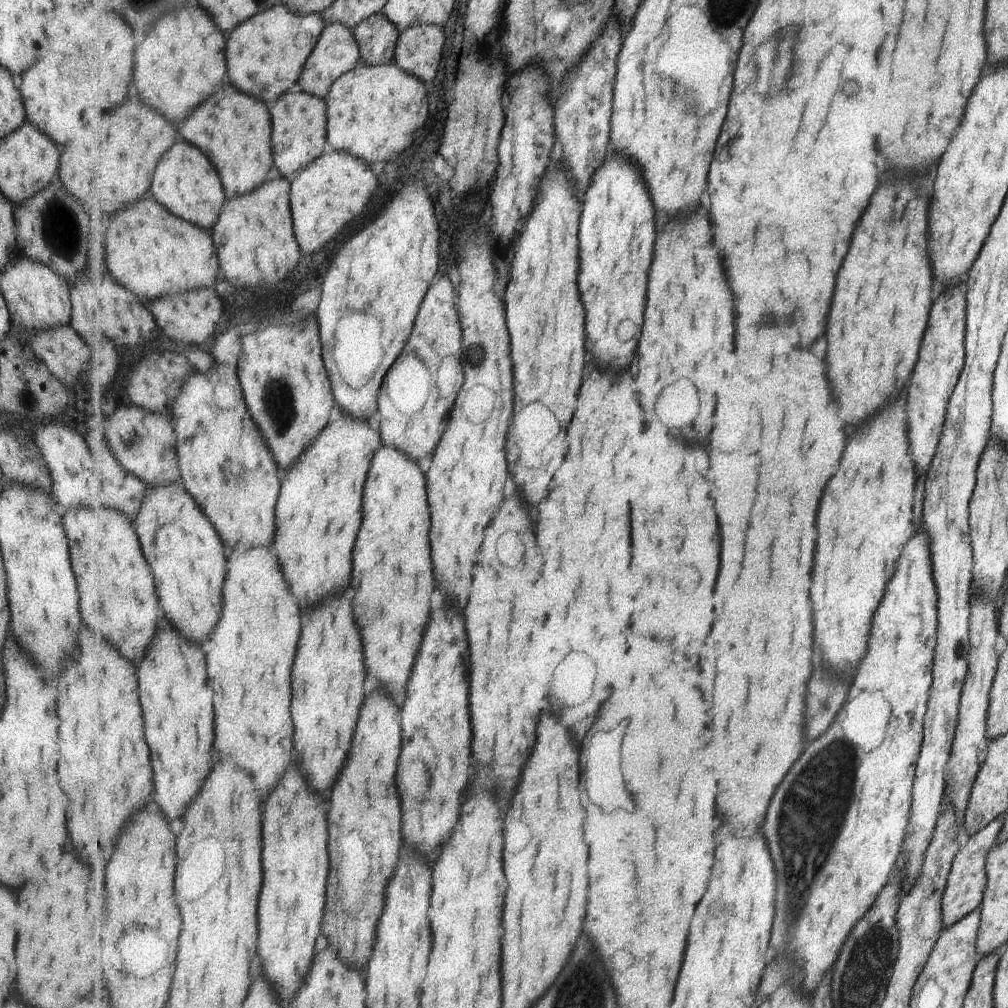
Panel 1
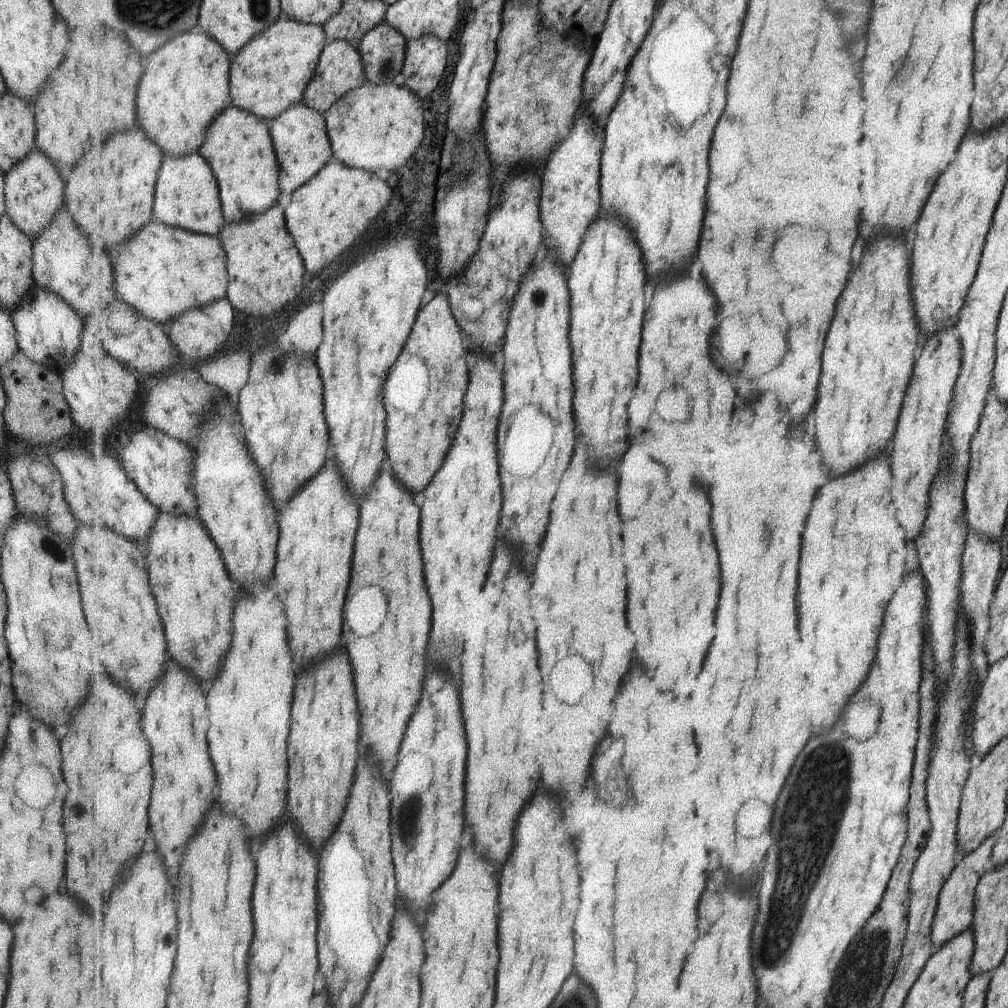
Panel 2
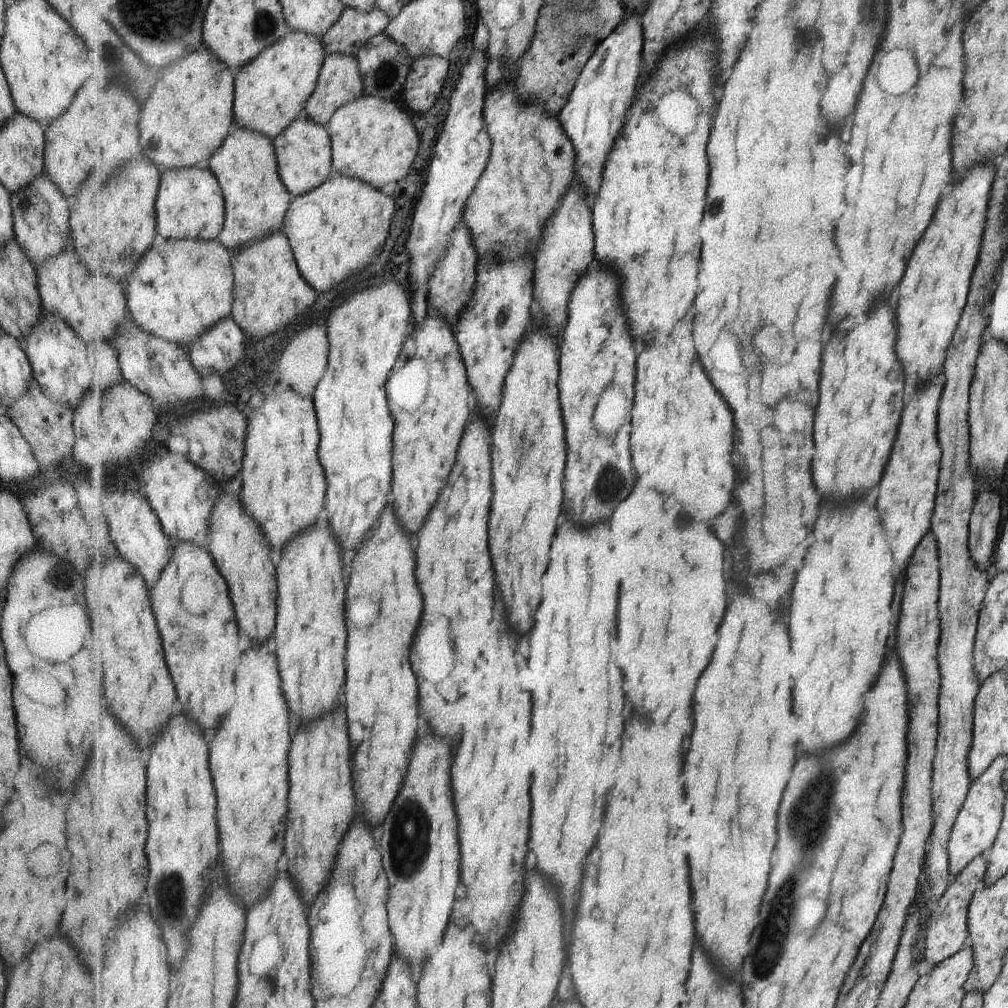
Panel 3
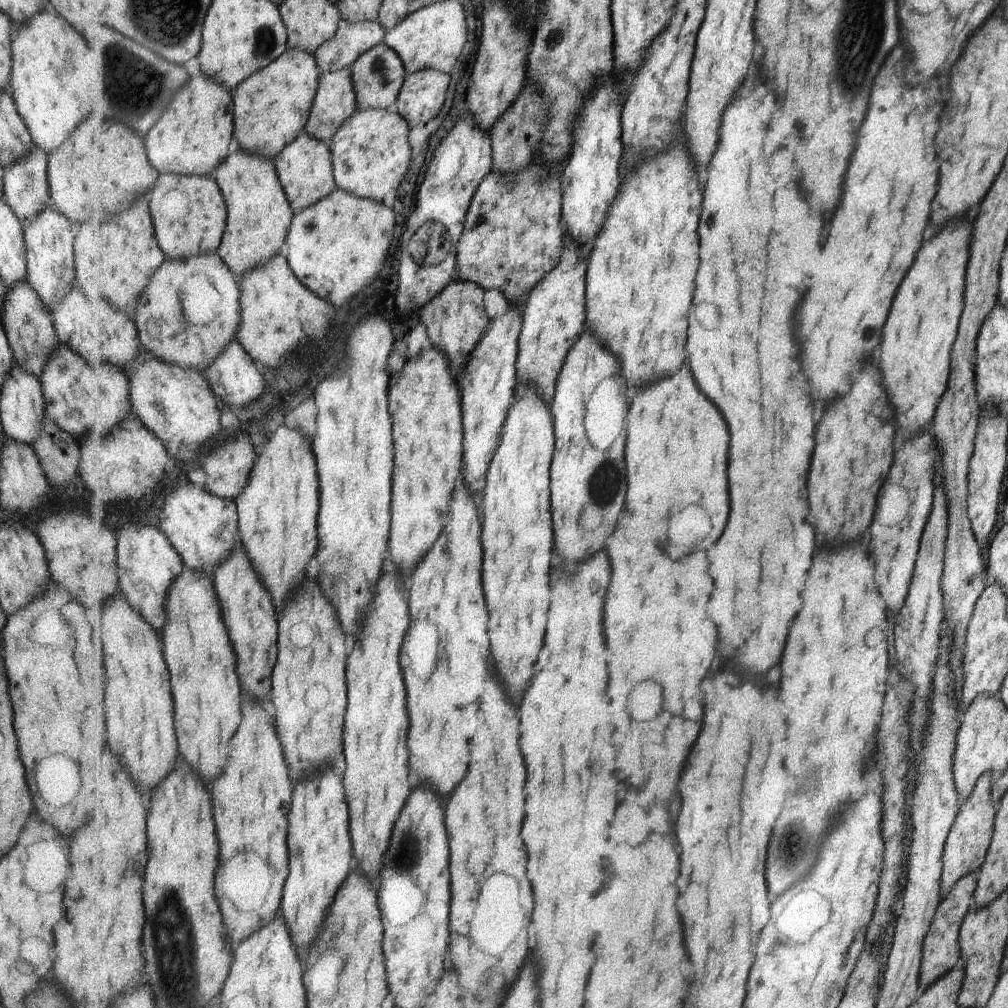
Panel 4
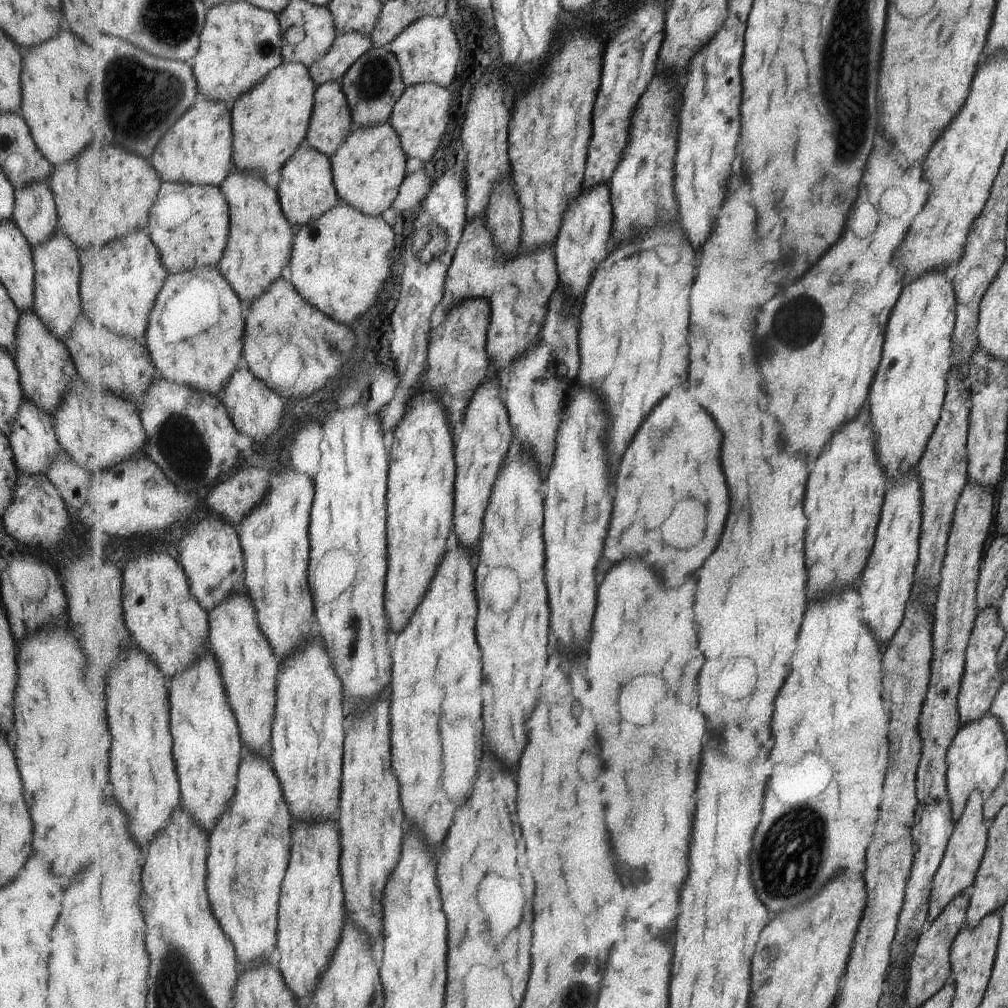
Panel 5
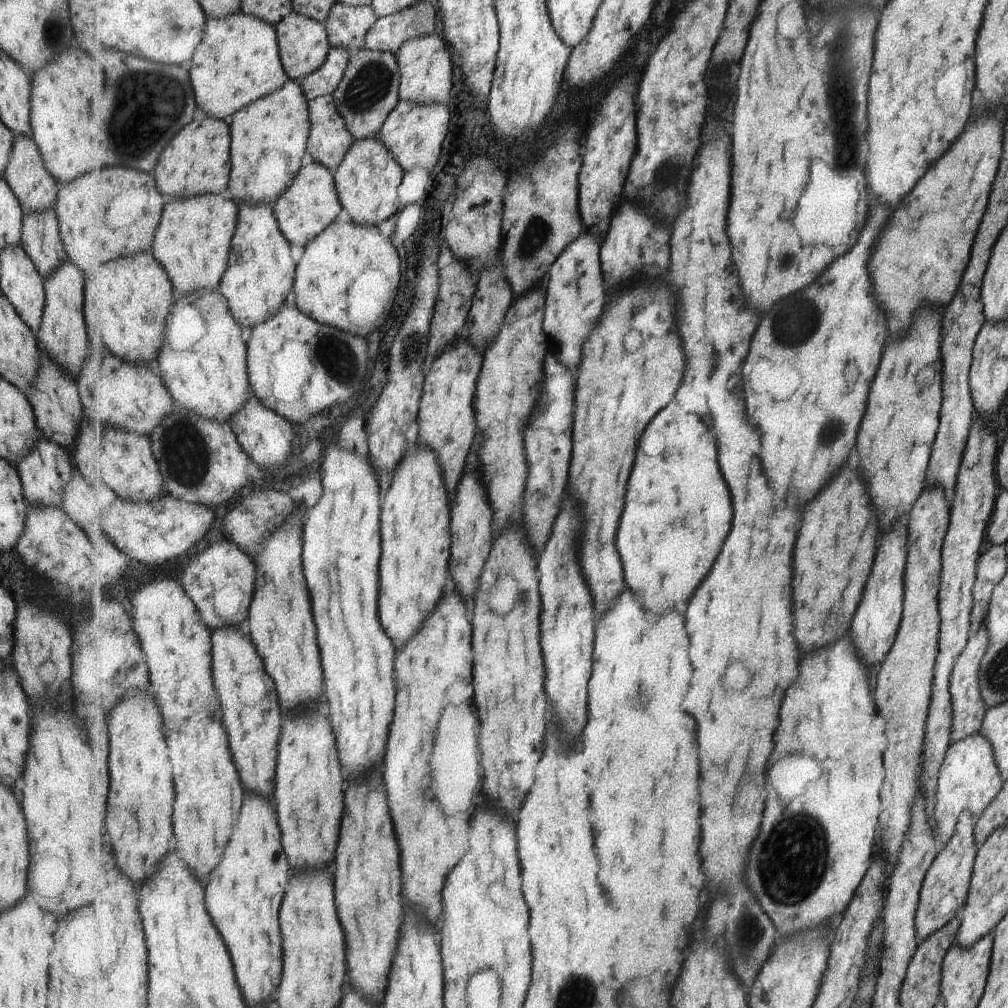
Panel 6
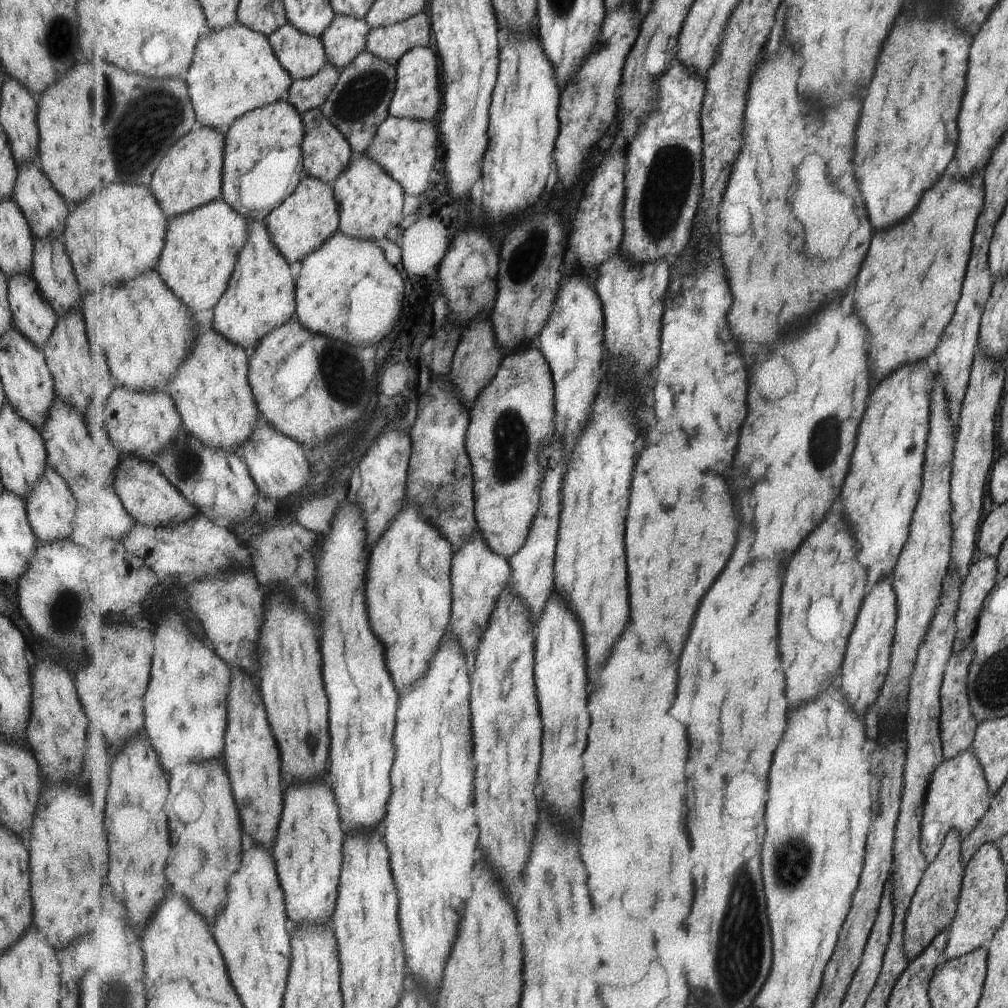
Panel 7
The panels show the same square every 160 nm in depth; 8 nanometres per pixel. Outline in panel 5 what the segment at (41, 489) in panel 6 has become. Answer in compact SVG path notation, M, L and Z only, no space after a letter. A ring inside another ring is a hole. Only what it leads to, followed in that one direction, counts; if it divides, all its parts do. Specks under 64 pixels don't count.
M23 399L14 416L8 441L17 472L25 475L44 474L61 450L55 436L52 418L44 410L35 406L31 401Z

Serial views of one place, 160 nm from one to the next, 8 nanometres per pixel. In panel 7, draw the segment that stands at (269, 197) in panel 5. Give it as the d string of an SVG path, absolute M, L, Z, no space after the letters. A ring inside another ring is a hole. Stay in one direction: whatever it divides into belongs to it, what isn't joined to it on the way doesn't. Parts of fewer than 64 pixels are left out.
M265 220L249 222L251 236L240 254L227 292L215 308L215 330L252 353L275 328L285 326L295 314L296 280L290 262L274 245Z

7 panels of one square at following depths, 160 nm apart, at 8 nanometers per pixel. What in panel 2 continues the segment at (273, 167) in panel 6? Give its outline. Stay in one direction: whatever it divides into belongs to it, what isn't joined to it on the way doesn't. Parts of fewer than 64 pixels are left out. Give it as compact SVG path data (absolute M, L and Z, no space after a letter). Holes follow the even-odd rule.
M281 16L275 24L257 35L231 65L231 102L259 118L274 121L304 99L327 45L323 25L302 23Z

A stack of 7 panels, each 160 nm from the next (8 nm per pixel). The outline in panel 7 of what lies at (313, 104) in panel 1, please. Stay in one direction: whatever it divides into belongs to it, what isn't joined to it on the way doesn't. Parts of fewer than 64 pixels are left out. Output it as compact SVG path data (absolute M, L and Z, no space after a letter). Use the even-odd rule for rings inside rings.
M304 175L291 198L265 217L265 224L274 245L283 256L290 263L297 260L303 262L340 230L341 219L338 202L334 195L334 185Z

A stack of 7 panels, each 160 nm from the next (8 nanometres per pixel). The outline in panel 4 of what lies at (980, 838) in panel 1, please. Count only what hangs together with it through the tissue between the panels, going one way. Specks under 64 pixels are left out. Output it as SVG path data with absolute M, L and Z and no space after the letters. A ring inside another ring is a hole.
M973 872L957 880L945 898L942 898L941 904L937 906L933 920L930 922L929 932L922 941L922 958L918 977L921 992L961 962L957 934L963 917L972 906L972 894L976 887L975 876L976 872Z

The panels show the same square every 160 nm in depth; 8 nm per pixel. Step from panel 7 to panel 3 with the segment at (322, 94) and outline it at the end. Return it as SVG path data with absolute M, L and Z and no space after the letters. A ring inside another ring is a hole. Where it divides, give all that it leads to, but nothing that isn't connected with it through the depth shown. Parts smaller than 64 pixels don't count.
M351 7L343 11L341 18L321 38L327 55L341 53L350 57L357 56L362 46L365 46L374 36L385 33L390 23L390 16L379 8L366 13Z

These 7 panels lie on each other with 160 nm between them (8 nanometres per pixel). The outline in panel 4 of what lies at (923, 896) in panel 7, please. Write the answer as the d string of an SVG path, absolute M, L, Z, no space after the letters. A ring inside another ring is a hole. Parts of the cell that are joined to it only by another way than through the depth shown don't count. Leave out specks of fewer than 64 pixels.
M991 773L979 775L971 794L966 798L965 803L959 807L953 824L949 829L945 848L942 850L942 870L939 888L939 898L941 900L945 898L945 895L951 890L957 880L969 873L977 872L984 861L992 835L994 814L996 813L996 805L990 799L990 784L992 780Z

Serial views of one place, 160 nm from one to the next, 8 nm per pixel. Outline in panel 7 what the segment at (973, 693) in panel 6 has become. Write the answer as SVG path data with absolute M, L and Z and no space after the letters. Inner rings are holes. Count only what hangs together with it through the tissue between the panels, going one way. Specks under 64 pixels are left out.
M971 646L962 651L951 653L950 659L945 663L939 689L940 713L938 716L938 735L942 748L942 760L953 758L960 752L969 751L975 734L976 720L969 710L966 697L965 679L969 661L972 657Z

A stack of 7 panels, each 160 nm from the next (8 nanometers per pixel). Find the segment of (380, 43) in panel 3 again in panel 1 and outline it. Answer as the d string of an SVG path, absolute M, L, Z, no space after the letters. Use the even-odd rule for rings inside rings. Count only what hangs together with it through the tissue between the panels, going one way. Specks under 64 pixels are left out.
M384 13L374 14L355 28L362 63L365 65L388 65L395 62L400 30Z

